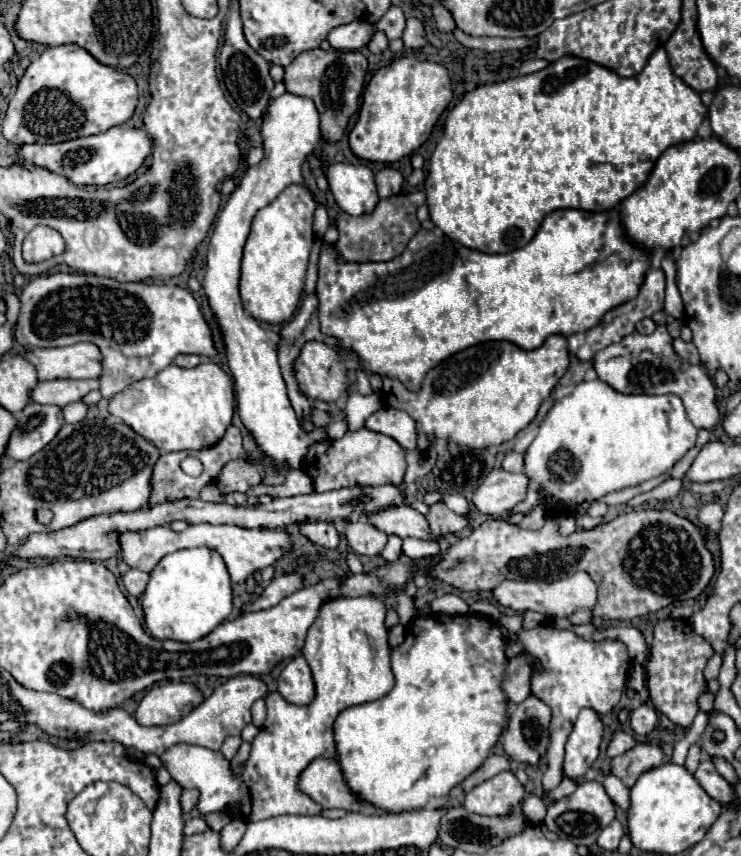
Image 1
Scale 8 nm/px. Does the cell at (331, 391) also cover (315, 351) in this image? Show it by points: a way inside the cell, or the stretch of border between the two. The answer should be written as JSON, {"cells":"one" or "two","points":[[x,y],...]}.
{"cells":"one","points":[[335,366]]}

